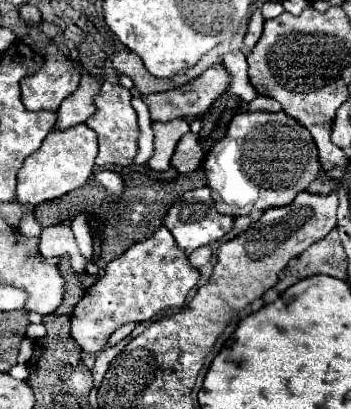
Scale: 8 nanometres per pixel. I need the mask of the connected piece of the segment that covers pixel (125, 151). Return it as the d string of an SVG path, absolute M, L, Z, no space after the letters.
M89 69L91 75L95 77L103 77L105 81L101 83L101 91L95 99L97 111L95 115L91 115L85 123L99 135L99 155L95 159L95 163L99 167L105 165L131 165L133 155L137 153L137 115L131 107L131 91L119 85L119 73L117 71L109 71L109 69Z

